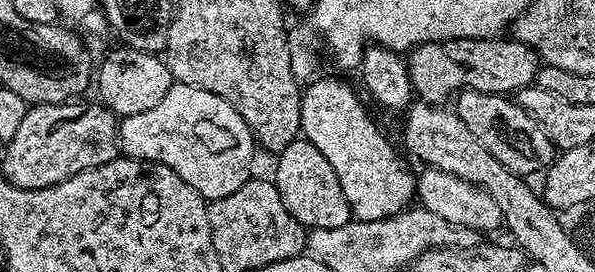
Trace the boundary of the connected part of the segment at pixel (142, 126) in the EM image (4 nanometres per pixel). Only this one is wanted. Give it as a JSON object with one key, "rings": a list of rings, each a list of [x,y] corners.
{"rings":[[[172,82],[171,87],[173,93],[165,93],[165,101],[161,107],[153,105],[151,109],[151,117],[157,117],[159,113],[163,113],[163,107],[167,107],[169,103],[177,103],[179,105],[179,113],[177,117],[173,117],[173,125],[167,123],[155,123],[155,119],[151,123],[147,123],[147,114],[143,113],[143,117],[139,117],[139,113],[122,116],[119,124],[119,143],[124,156],[132,159],[146,159],[149,163],[160,163],[169,169],[173,169],[173,173],[177,173],[177,177],[181,177],[181,181],[185,181],[189,185],[193,185],[193,189],[197,189],[197,193],[202,199],[212,200],[221,197],[229,197],[229,193],[237,193],[237,189],[241,189],[241,185],[245,185],[247,180],[252,178],[251,158],[256,154],[257,147],[237,147],[235,137],[205,137],[209,139],[211,147],[199,147],[199,139],[201,137],[189,137],[191,135],[191,127],[199,121],[215,121],[217,125],[227,125],[227,117],[219,113],[219,109],[213,111],[213,107],[219,107],[215,103],[217,96],[213,93],[197,93],[197,88],[193,85],[185,85],[184,83]]]}

